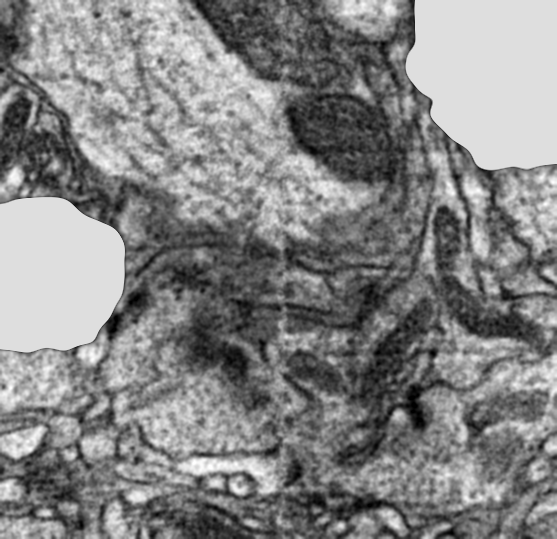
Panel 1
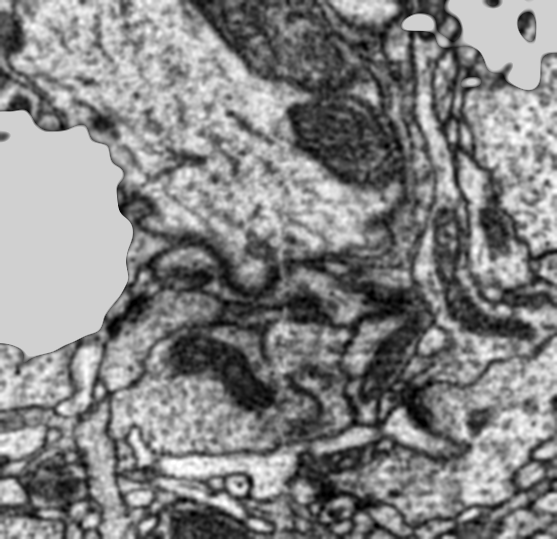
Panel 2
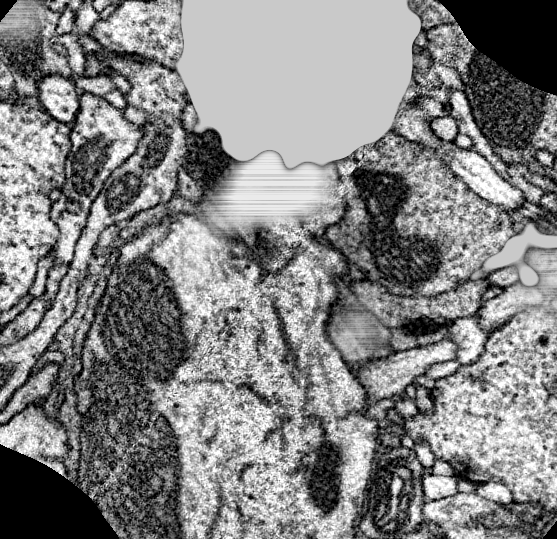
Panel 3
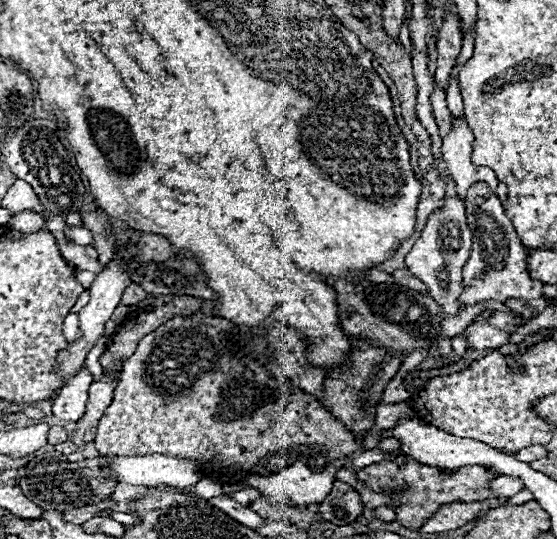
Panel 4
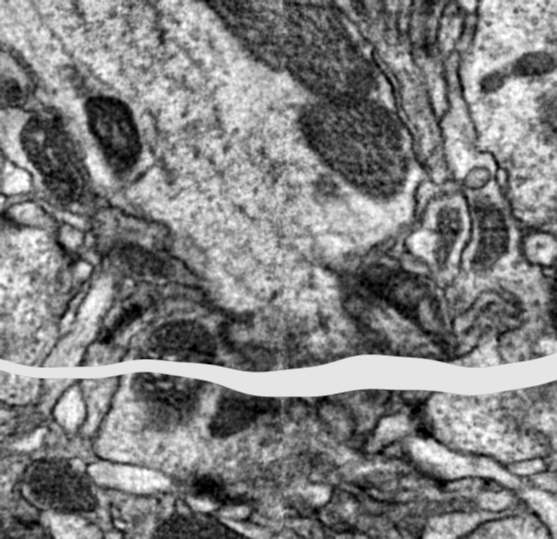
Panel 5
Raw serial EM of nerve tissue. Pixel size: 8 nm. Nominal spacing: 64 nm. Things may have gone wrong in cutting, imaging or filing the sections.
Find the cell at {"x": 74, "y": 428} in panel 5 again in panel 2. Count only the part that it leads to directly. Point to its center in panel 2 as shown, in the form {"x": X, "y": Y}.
{"x": 86, "y": 361}

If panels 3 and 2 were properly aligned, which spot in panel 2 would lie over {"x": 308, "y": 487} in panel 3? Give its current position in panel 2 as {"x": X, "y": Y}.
{"x": 120, "y": 117}

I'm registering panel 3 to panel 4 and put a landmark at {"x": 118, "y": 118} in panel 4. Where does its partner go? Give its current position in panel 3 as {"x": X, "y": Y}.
{"x": 310, "y": 488}

